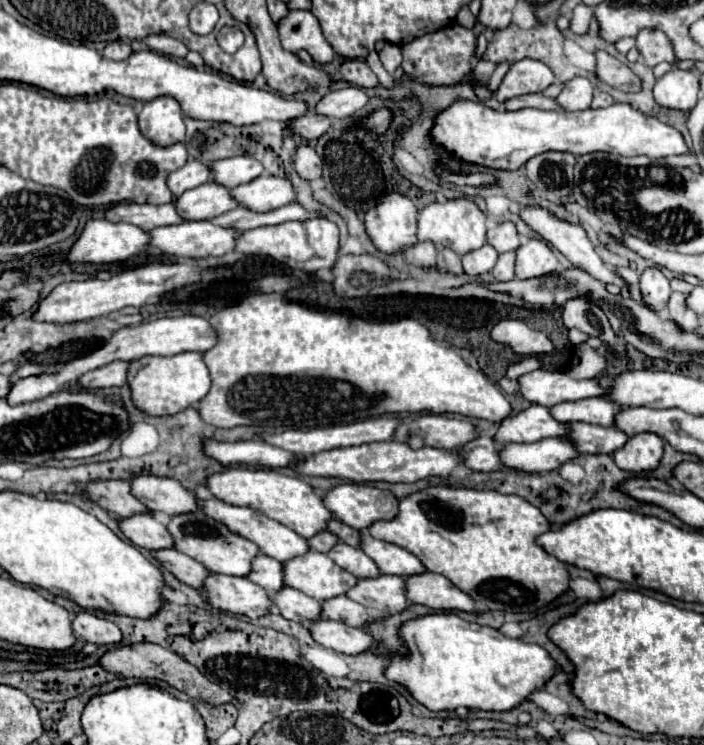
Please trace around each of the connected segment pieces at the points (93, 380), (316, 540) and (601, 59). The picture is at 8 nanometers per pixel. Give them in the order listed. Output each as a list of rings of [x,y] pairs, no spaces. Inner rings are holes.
[[[111,362],[103,368],[97,368],[97,370],[83,374],[77,380],[77,384],[85,390],[123,386],[123,384],[127,384],[127,368],[129,368],[129,362]]]
[[[327,530],[327,532],[321,532],[319,536],[313,536],[313,538],[311,538],[311,548],[317,550],[317,552],[327,554],[337,542],[339,542],[339,538],[337,538],[333,532]]]
[[[597,50],[595,58],[597,58],[595,76],[601,82],[605,82],[617,90],[623,90],[623,92],[639,90],[639,78],[623,62],[619,62],[617,58],[613,58],[611,54],[607,54],[603,50]]]

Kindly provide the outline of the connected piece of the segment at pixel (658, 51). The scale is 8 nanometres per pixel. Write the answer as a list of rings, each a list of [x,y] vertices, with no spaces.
[[[645,28],[643,32],[637,34],[637,50],[643,56],[643,62],[647,66],[657,66],[659,62],[673,62],[675,52],[671,40],[661,32],[661,30],[651,30]]]

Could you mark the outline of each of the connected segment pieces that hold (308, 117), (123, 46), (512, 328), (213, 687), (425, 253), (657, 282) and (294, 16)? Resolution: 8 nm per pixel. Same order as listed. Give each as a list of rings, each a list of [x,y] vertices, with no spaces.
[[[309,112],[297,120],[291,120],[289,126],[295,134],[311,140],[311,138],[319,138],[321,134],[325,134],[331,126],[331,120],[327,116],[319,116],[315,112]]]
[[[117,40],[117,42],[111,42],[111,44],[107,44],[105,48],[103,48],[103,56],[105,58],[111,58],[111,60],[125,60],[127,56],[131,56],[131,46],[129,46],[129,42],[125,42],[125,40]]]
[[[501,320],[495,326],[495,342],[509,344],[513,352],[531,356],[531,354],[545,354],[553,350],[551,340],[537,330],[531,330],[521,320]]]
[[[133,644],[133,646],[121,646],[117,650],[107,652],[101,658],[101,666],[109,672],[121,674],[125,678],[157,678],[167,682],[169,686],[189,694],[191,698],[205,702],[205,704],[229,704],[229,702],[237,702],[229,692],[225,692],[221,686],[217,686],[215,682],[207,680],[193,664],[189,664],[185,658],[181,658],[179,654],[159,646],[159,644]]]
[[[419,242],[415,244],[413,248],[407,248],[403,252],[405,260],[411,264],[411,266],[417,266],[417,268],[433,268],[435,266],[435,246],[431,242]]]
[[[647,268],[641,274],[639,288],[641,288],[641,300],[647,308],[661,312],[667,306],[671,290],[669,290],[669,280],[661,274],[661,270]]]
[[[291,10],[279,22],[279,38],[285,50],[299,52],[305,48],[319,64],[327,64],[335,58],[331,44],[321,32],[319,20],[309,10]]]

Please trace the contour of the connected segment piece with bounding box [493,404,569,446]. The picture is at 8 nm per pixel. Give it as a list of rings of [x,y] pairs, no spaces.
[[[531,404],[529,408],[503,418],[503,422],[499,422],[493,440],[499,446],[511,442],[537,442],[549,436],[563,436],[567,428],[569,428],[567,424],[551,420],[549,408]]]

